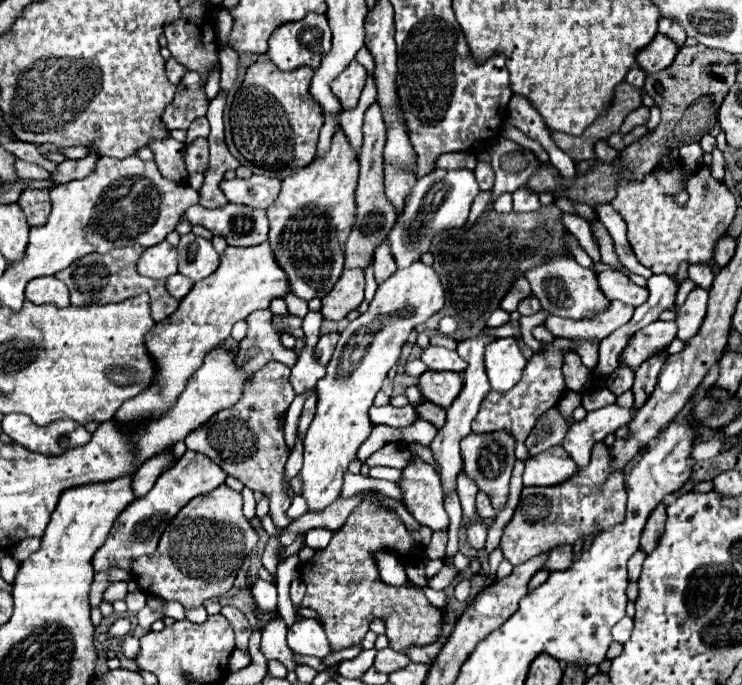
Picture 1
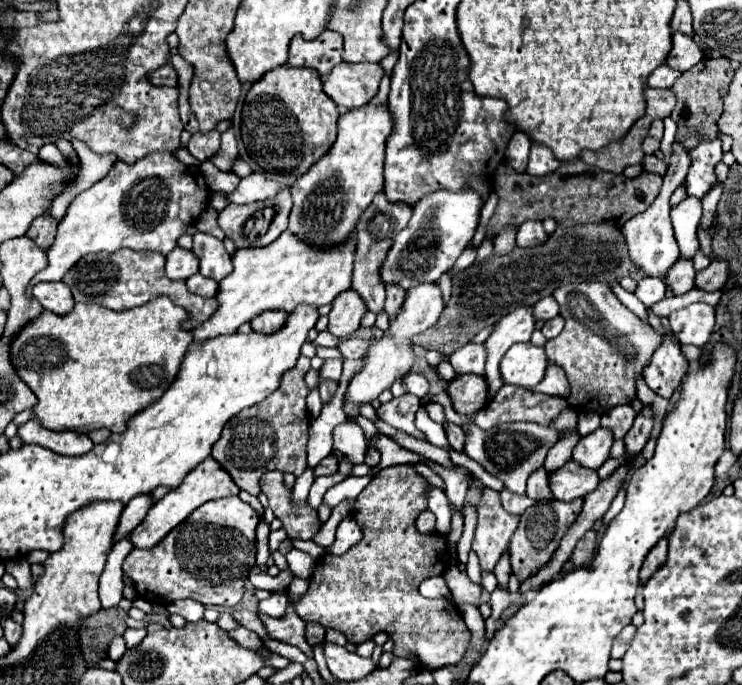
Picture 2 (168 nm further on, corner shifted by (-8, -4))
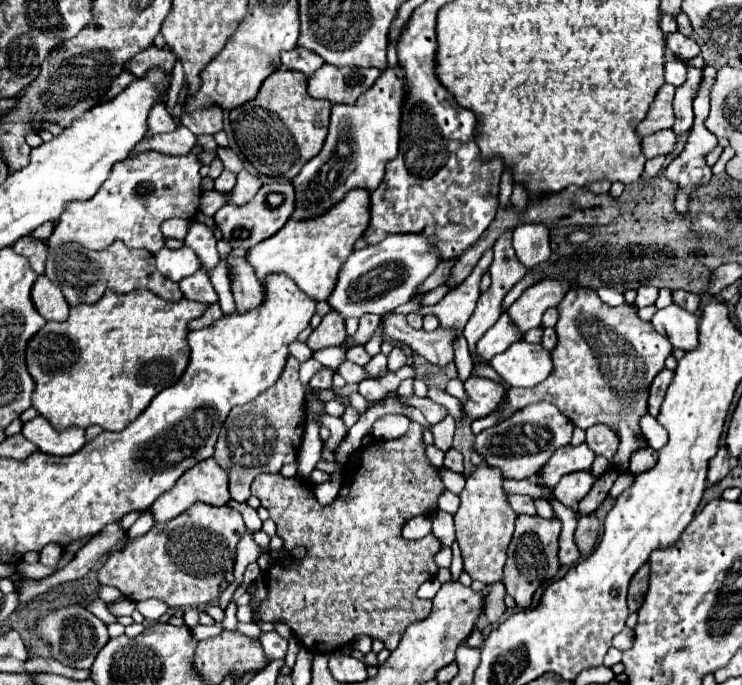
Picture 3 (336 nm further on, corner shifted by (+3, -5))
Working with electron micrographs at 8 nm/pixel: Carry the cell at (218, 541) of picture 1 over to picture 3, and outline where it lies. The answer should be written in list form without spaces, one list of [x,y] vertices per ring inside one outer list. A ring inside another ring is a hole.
[[[195,503],[179,517],[167,523],[155,523],[145,535],[129,541],[121,549],[113,549],[107,561],[97,571],[97,579],[103,585],[117,587],[131,601],[143,599],[159,599],[169,607],[185,607],[185,605],[209,605],[219,599],[219,585],[225,579],[227,571],[233,571],[235,545],[247,531],[241,515],[231,507],[213,507],[207,503]]]

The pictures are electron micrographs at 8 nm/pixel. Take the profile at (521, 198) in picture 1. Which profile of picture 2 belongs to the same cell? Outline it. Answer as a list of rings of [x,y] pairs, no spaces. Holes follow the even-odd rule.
[[[524,220],[518,228],[518,238],[516,244],[518,246],[534,246],[544,242],[544,238],[548,238],[542,220]]]

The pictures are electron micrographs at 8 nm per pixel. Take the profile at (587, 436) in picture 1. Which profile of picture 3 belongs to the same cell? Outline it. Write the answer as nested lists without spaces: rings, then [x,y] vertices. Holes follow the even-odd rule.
[[[587,443],[579,447],[573,447],[573,445],[563,447],[537,473],[537,483],[547,489],[555,489],[555,485],[559,483],[559,477],[567,473],[575,473],[575,471],[589,471],[593,459],[595,459],[595,453],[587,447]]]

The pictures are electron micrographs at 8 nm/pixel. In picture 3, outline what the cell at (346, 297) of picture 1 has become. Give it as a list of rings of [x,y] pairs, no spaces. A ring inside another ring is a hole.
[[[331,311],[329,315],[323,317],[321,325],[309,335],[307,345],[311,351],[319,351],[325,347],[339,347],[345,341],[345,337],[347,337],[345,321],[341,319],[341,315]]]

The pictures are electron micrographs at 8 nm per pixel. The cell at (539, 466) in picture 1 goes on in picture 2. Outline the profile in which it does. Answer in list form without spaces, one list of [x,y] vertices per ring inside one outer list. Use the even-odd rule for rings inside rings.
[[[568,460],[562,468],[548,474],[548,484],[558,500],[574,500],[590,494],[600,482],[596,470],[588,470],[574,460]]]

